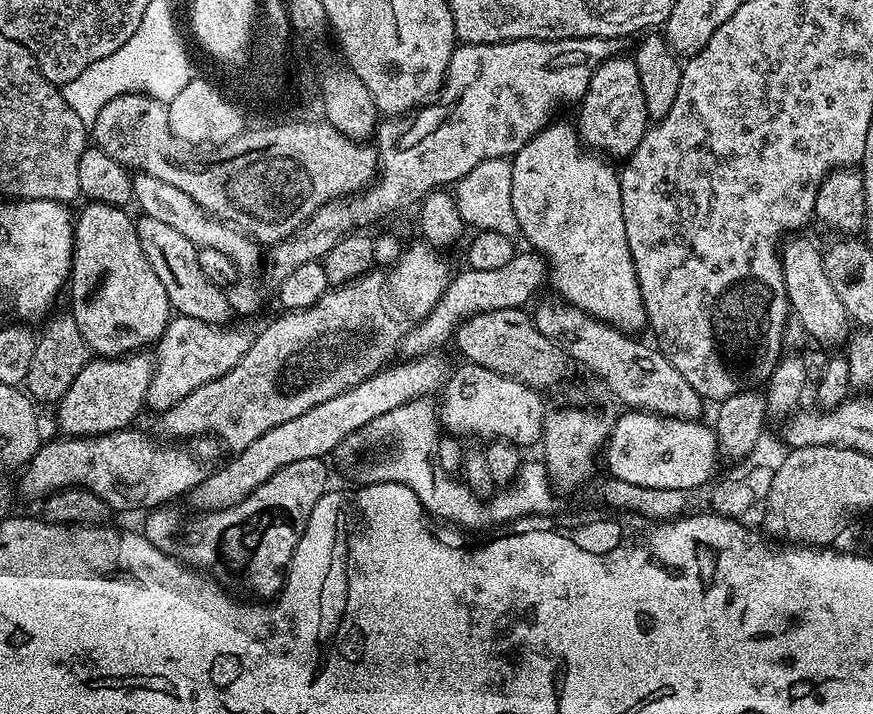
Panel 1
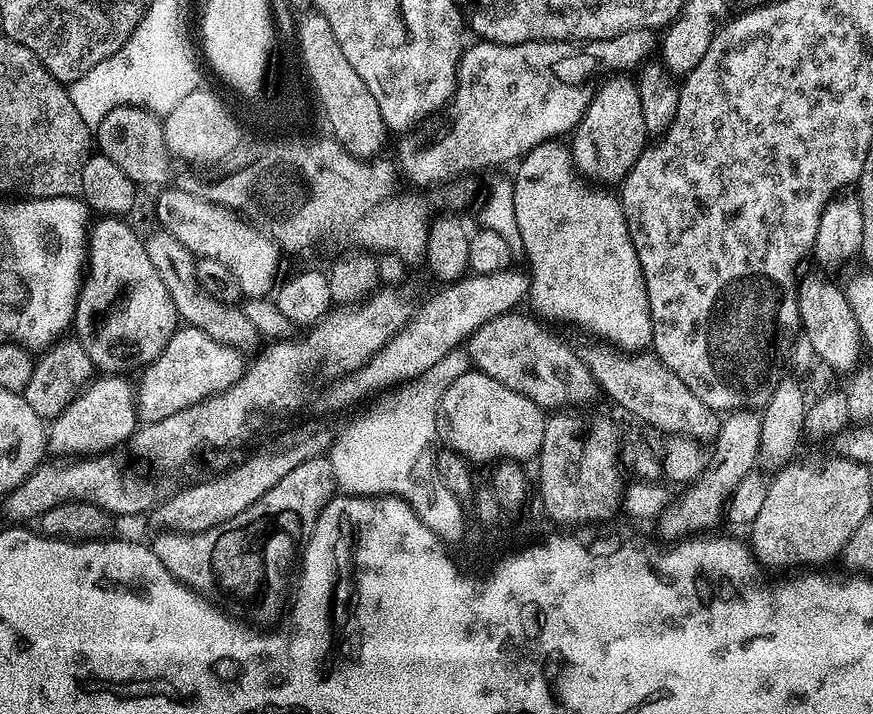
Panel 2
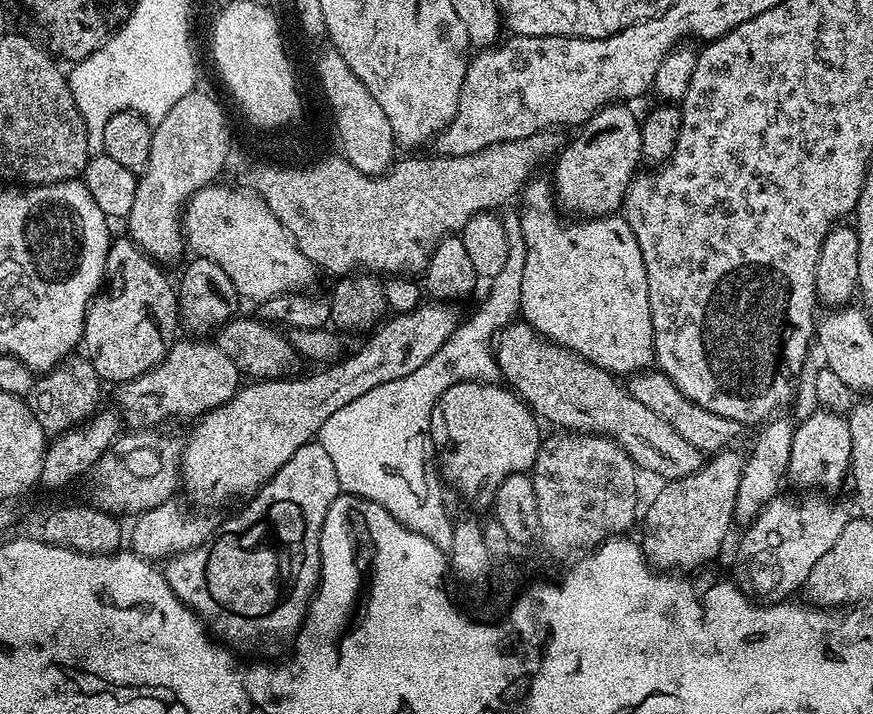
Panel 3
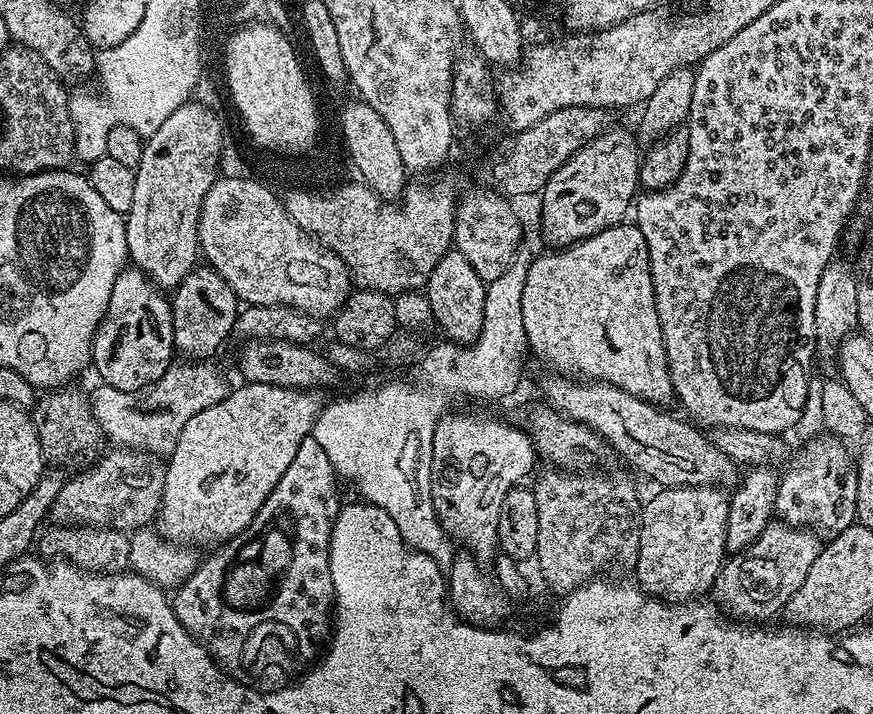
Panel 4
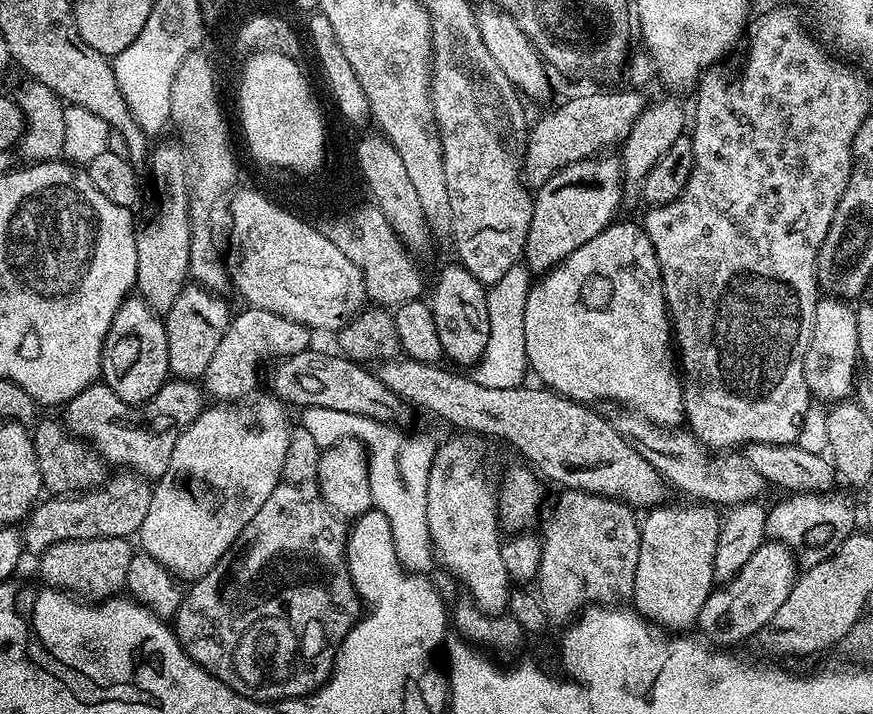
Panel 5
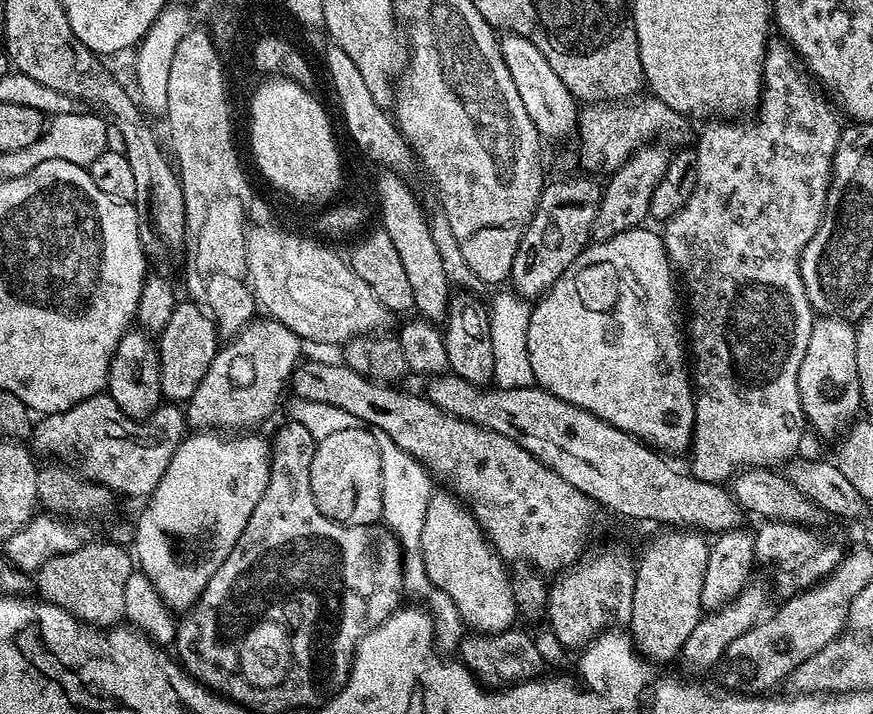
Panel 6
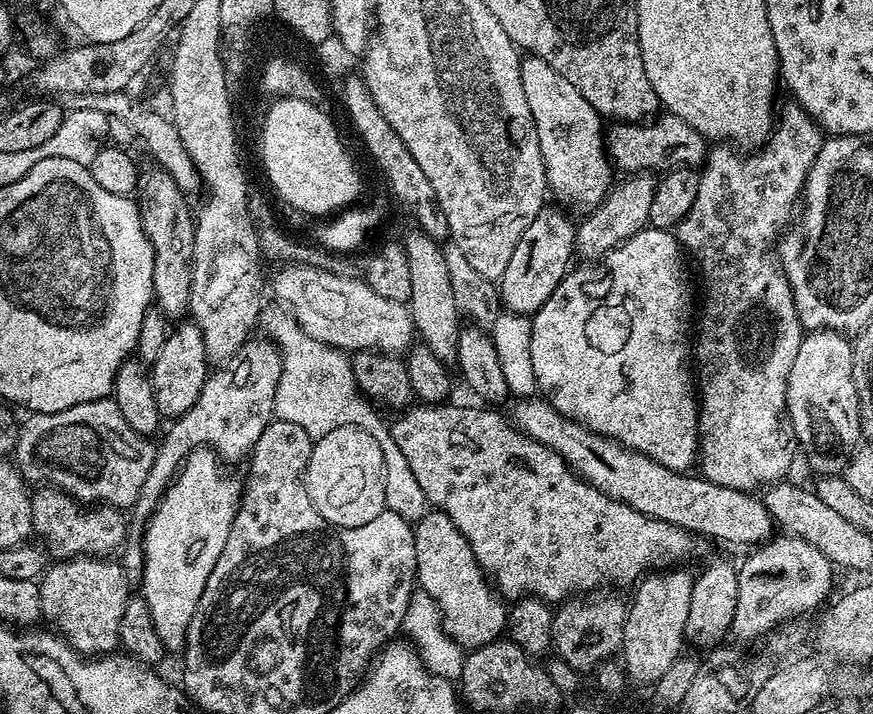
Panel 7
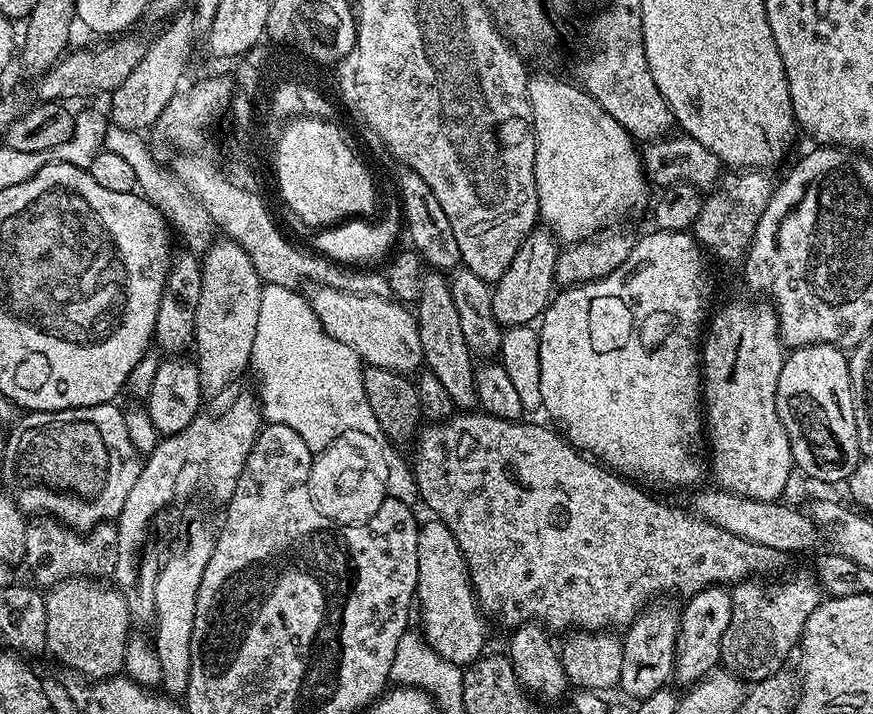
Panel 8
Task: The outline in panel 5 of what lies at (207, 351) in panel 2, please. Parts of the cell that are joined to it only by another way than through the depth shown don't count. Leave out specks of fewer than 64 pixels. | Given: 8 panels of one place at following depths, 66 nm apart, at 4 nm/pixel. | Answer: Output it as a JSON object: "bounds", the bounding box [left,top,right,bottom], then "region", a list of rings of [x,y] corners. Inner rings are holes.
{"bounds":[66,379,206,482],"region":[[[169,379],[145,404],[127,404],[114,394],[102,382],[97,382],[82,390],[73,400],[68,401],[66,411],[68,420],[66,427],[74,436],[87,440],[100,453],[101,459],[112,466],[119,466],[124,470],[131,470],[137,476],[155,482],[162,474],[166,474],[166,466],[170,466],[170,454],[174,454],[174,442],[182,435],[193,422],[199,418],[206,407],[206,396],[199,383],[190,380]]]}

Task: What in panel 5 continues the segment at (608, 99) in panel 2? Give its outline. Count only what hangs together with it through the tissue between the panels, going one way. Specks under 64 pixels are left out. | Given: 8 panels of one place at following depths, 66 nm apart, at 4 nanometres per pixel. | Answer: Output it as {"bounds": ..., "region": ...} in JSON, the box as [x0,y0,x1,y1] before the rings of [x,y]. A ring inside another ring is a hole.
{"bounds":[523,154,626,273],"region":[[[597,154],[558,170],[541,188],[535,189],[530,230],[524,247],[523,263],[529,273],[549,272],[566,259],[578,246],[586,246],[590,238],[617,219],[620,195],[626,181],[621,161],[612,154]]]}

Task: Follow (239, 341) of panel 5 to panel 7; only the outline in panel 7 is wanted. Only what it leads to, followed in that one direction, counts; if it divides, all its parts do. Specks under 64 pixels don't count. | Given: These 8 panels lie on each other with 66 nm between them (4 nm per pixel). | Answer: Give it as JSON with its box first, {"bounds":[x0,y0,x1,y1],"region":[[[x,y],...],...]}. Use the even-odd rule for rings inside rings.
{"bounds":[122,338,282,582],"region":[[[250,338],[229,360],[209,371],[198,394],[198,402],[194,402],[194,406],[190,406],[186,414],[175,417],[169,423],[172,425],[169,426],[168,433],[159,440],[154,466],[150,466],[150,474],[146,474],[146,482],[142,482],[140,496],[131,509],[128,539],[124,541],[122,549],[122,563],[129,581],[136,582],[143,577],[146,521],[160,503],[168,485],[176,479],[176,473],[184,465],[184,459],[196,448],[210,448],[221,461],[243,461],[251,453],[258,438],[262,438],[262,430],[266,430],[266,426],[274,419],[282,356],[271,339],[256,339]]]}

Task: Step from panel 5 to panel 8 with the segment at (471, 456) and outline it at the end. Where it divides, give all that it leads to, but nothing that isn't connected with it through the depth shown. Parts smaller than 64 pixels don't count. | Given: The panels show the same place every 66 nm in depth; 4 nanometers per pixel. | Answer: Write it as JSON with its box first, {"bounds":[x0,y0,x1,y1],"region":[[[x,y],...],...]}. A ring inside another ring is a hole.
{"bounds":[416,518,488,666],"region":[[[428,518],[420,524],[418,534],[418,586],[416,587],[416,600],[418,601],[418,616],[424,623],[422,633],[427,644],[441,655],[445,660],[454,664],[467,666],[485,655],[484,643],[488,640],[488,624],[480,603],[476,600],[476,591],[468,577],[468,567],[464,561],[462,550],[458,542],[454,542],[454,534],[440,521],[439,518]]]}

